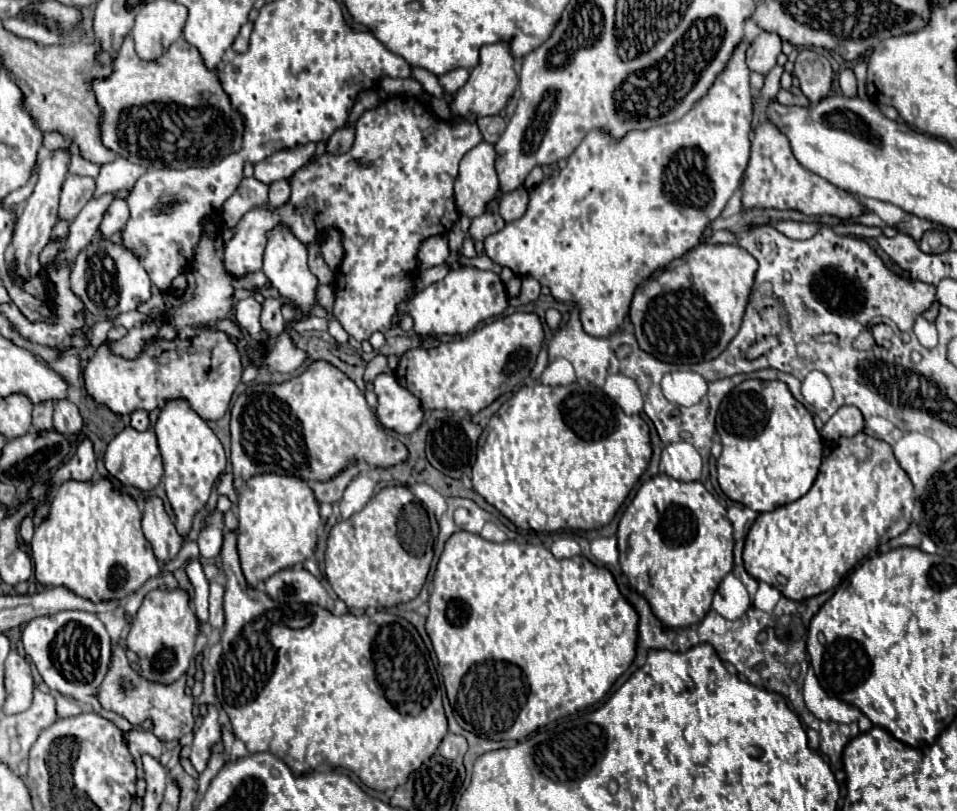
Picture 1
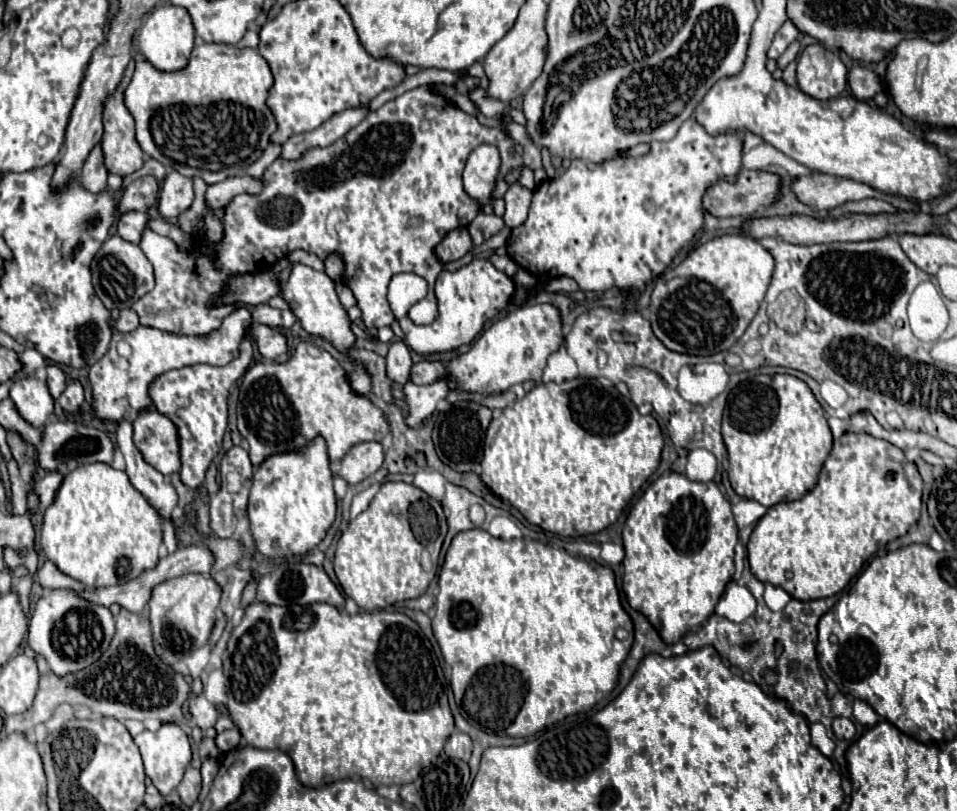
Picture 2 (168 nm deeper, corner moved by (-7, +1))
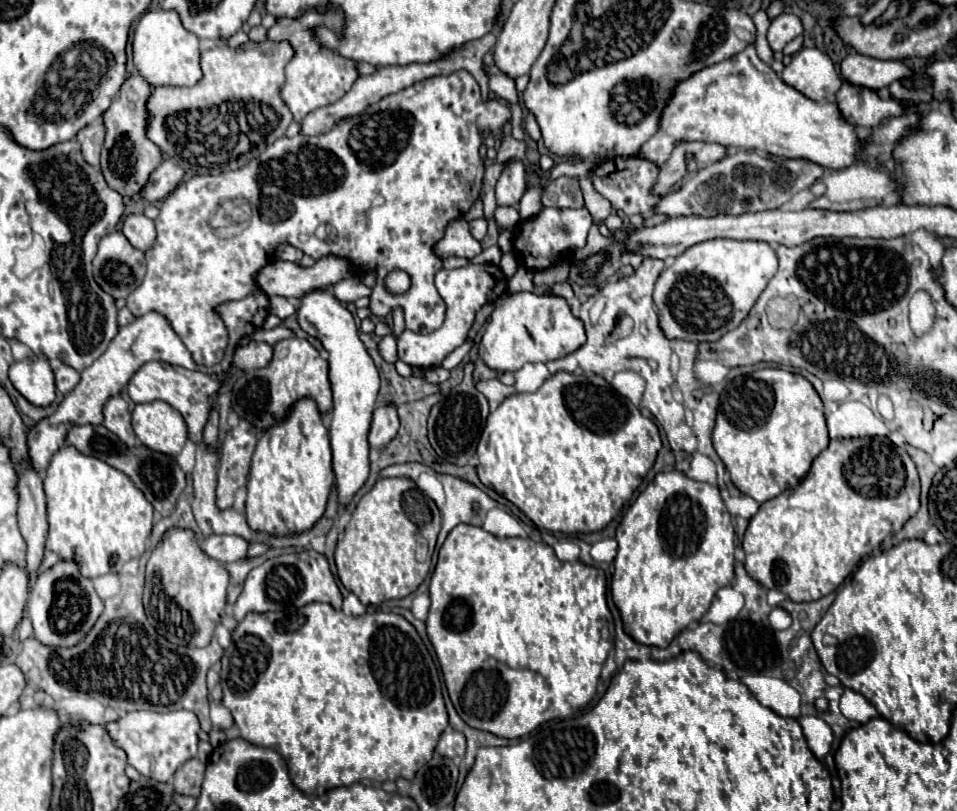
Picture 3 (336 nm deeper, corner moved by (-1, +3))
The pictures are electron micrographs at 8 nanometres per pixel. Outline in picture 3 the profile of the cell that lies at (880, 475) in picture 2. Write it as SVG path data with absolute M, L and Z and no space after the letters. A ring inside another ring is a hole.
M884 437L832 439L830 445L828 445L828 449L824 449L824 451L814 459L808 475L800 481L800 485L798 485L792 493L790 493L790 491L782 491L778 497L762 503L760 509L758 509L758 513L750 519L750 523L748 523L748 527L746 527L746 533L744 533L744 541L742 541L742 547L744 547L744 551L746 551L746 571L748 571L748 575L750 575L752 579L756 579L760 585L764 585L766 589L776 589L776 591L784 593L790 601L796 601L796 603L800 603L800 601L816 601L816 599L820 599L820 597L836 591L836 589L844 583L844 579L854 571L854 567L860 563L860 559L866 557L866 555L870 555L874 549L878 549L880 543L882 543L890 533L900 531L902 525L904 525L910 517L916 515L918 507L920 507L920 481L918 481L918 471L916 471L916 465L912 463L910 455L908 455L904 449L892 445L892 443L890 443L888 439L884 439ZM900 473L904 473L904 483L900 483L900 487L898 487L896 493L892 491L894 485L878 485L878 483L882 483L880 479L886 479L886 483L890 483L890 481L894 481L894 477L896 477L896 479L900 481ZM866 479L868 479L868 481L866 481ZM870 479L876 479L876 481L874 481L874 483L876 483L874 487L870 485Z

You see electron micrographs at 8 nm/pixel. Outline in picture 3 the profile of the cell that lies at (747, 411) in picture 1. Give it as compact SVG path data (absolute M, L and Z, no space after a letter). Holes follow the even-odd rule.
M758 369L746 377L736 377L734 381L730 381L720 395L718 419L712 441L716 453L726 465L726 471L730 473L732 483L758 503L780 495L788 487L796 487L800 479L808 473L818 453L828 447L828 429L822 407L822 399L812 387L812 383L802 375L784 369Z

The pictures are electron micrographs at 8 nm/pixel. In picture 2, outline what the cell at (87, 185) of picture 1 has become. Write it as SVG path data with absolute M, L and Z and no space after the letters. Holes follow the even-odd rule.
M96 145L90 151L90 155L88 155L88 159L86 159L84 167L82 167L80 183L90 193L102 193L102 191L108 189L106 177L108 177L108 171L106 171L106 167L102 163L102 149L100 149L100 145Z

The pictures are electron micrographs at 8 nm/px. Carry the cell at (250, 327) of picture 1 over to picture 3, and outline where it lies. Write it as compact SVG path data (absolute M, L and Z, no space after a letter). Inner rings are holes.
M270 297L270 313L278 315L280 319L286 319L286 317L290 317L290 315L296 313L296 307L286 297Z

